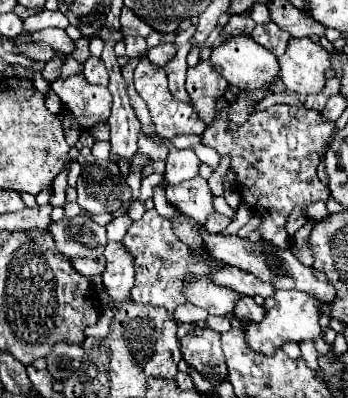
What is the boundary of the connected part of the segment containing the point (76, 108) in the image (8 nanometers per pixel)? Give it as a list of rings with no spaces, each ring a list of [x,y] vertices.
[[[83,73],[57,79],[51,83],[51,89],[59,95],[63,107],[71,111],[77,123],[85,129],[91,129],[97,123],[105,123],[111,113],[111,93],[105,87],[89,85]]]

